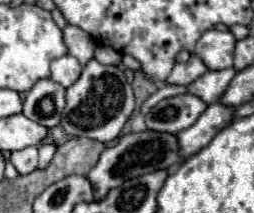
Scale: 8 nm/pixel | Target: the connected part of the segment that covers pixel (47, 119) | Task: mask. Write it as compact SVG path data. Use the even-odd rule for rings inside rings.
M52 79L38 81L24 99L24 115L48 129L60 125L66 89Z

